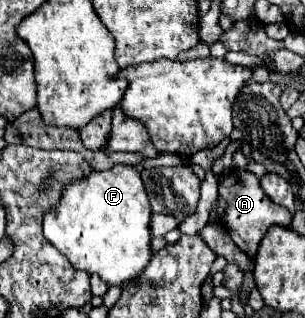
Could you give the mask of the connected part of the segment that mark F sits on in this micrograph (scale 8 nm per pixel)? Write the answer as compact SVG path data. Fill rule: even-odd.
M113 166L69 184L61 204L43 218L45 238L67 256L75 270L99 274L109 286L135 282L149 264L151 252L151 206L139 170Z

